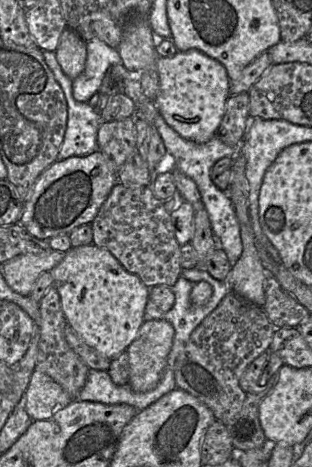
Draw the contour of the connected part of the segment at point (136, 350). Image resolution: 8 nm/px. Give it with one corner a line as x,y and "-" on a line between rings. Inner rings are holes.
166,320
144,321
126,352
130,374
128,384
134,392
152,390
160,381
172,349
175,330

